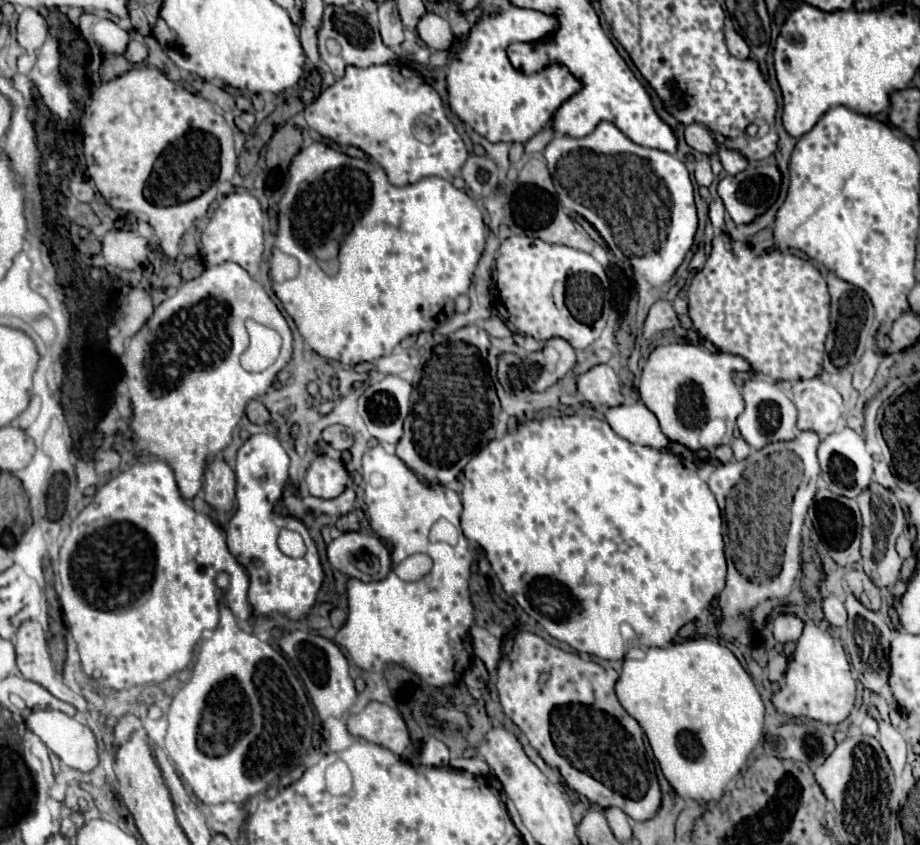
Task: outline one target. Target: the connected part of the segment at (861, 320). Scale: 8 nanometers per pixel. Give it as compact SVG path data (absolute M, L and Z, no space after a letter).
M828 274L826 278L828 282L828 292L832 296L832 312L830 312L830 340L832 348L828 346L828 360L830 360L830 370L832 368L842 368L850 362L850 358L856 354L858 350L858 342L860 342L860 334L862 334L862 342L866 348L866 318L868 318L868 296L864 290L844 282L842 278L836 278L836 274Z

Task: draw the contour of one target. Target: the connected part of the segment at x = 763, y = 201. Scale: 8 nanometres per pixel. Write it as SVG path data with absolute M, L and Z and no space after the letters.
M750 166L734 176L718 182L718 196L726 212L736 224L748 224L774 204L774 188L778 198L780 172L776 166Z

